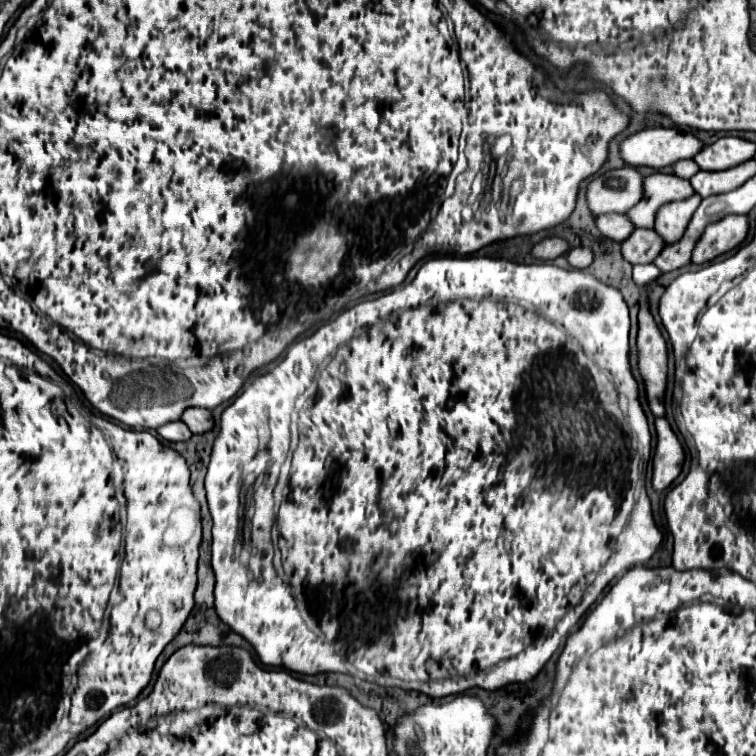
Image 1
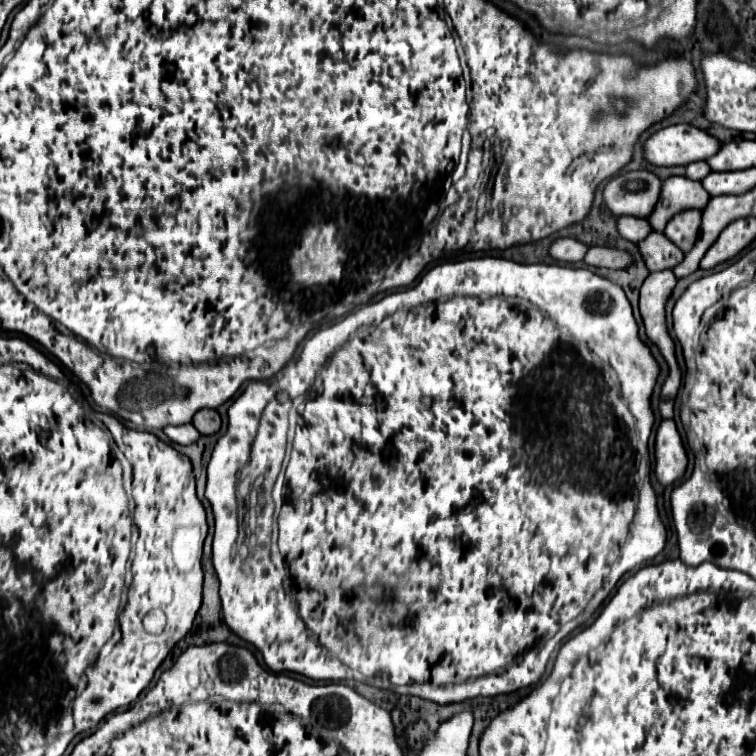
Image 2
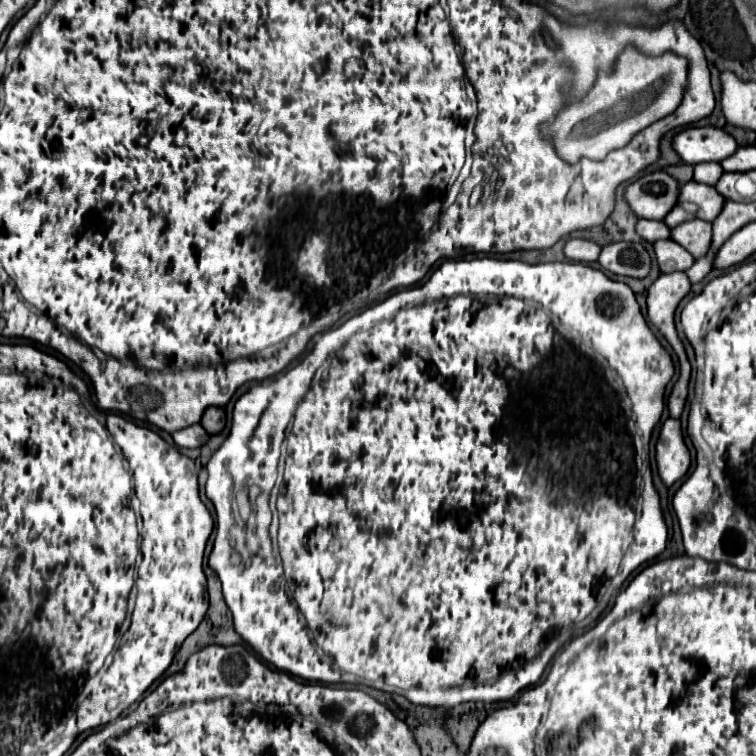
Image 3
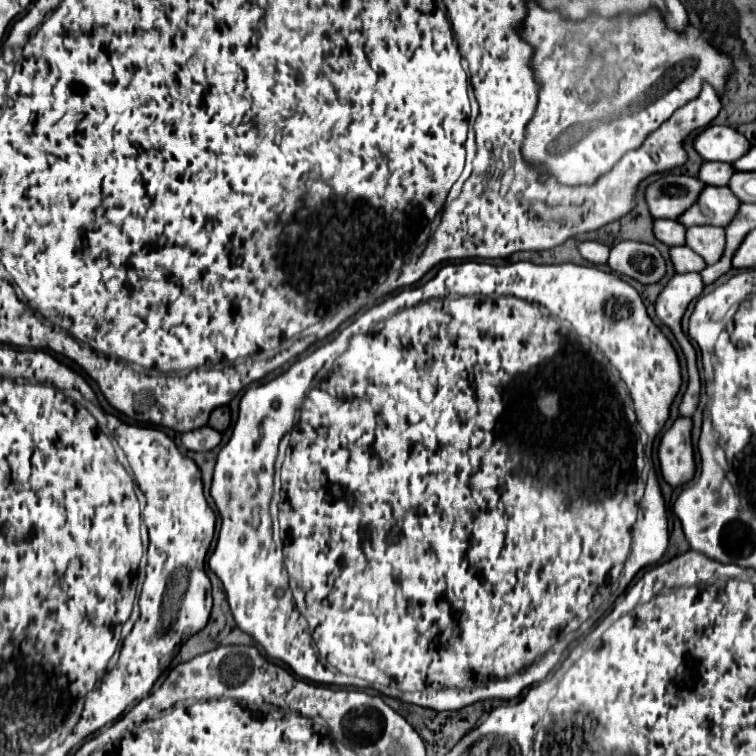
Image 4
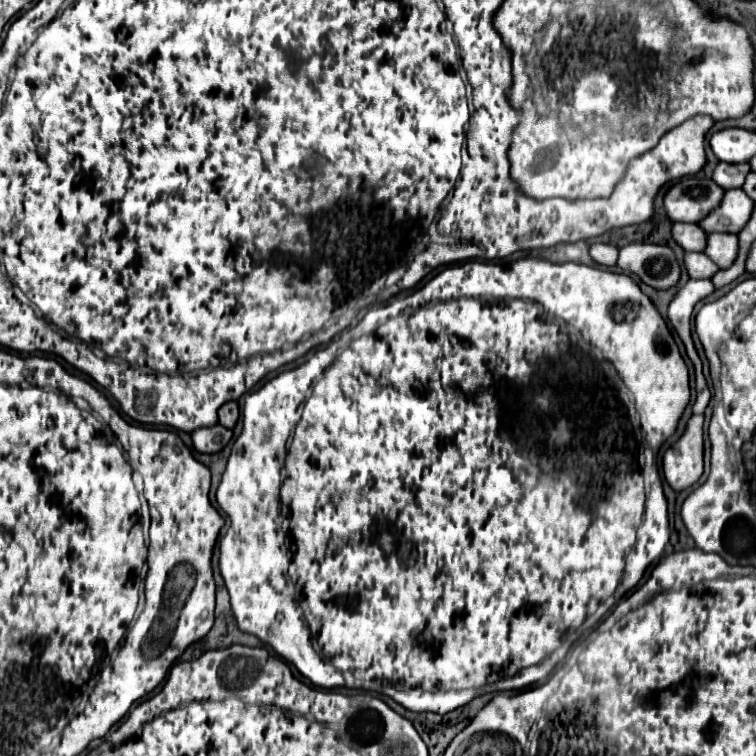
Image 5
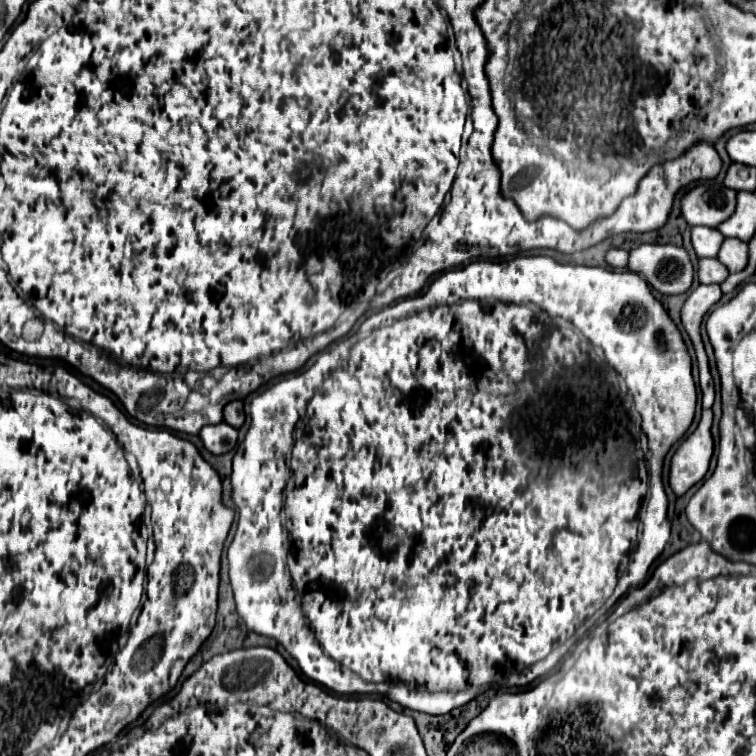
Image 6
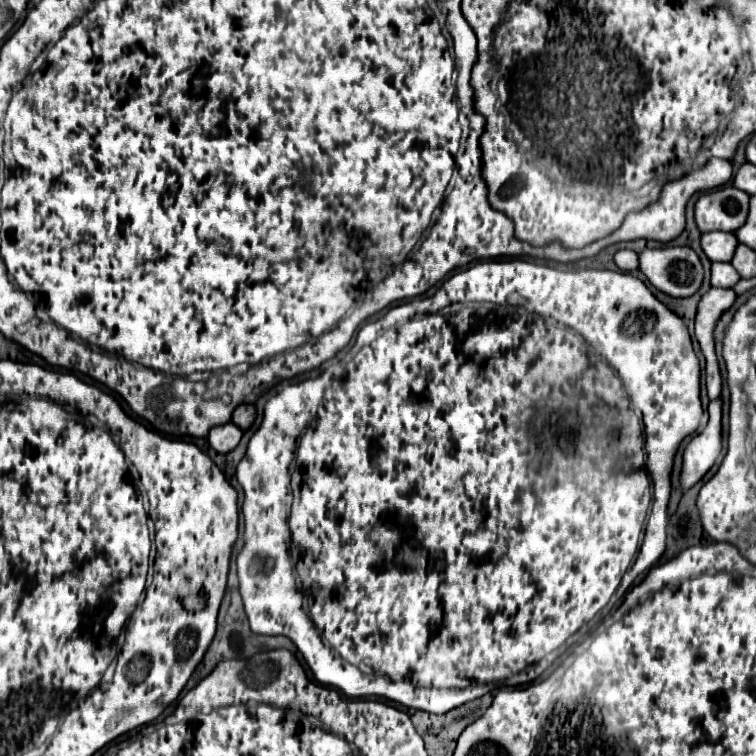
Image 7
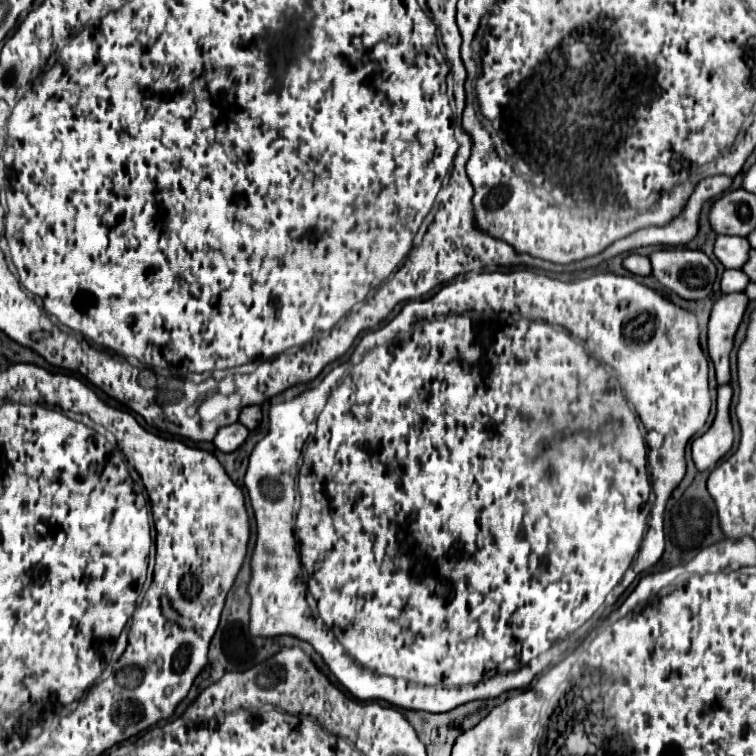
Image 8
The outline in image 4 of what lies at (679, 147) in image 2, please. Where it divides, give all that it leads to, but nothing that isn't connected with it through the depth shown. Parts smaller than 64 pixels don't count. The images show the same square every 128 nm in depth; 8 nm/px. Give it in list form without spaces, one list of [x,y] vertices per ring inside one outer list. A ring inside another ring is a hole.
[[[710,126],[696,138],[694,148],[704,160],[720,160],[732,164],[750,150],[750,142],[736,128]]]

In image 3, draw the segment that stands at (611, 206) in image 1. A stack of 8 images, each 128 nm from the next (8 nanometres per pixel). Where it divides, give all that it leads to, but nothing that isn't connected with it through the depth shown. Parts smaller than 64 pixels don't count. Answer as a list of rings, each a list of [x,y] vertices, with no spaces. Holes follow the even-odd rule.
[[[652,172],[626,188],[624,198],[630,208],[646,220],[664,220],[676,206],[680,196],[680,182],[668,172]]]

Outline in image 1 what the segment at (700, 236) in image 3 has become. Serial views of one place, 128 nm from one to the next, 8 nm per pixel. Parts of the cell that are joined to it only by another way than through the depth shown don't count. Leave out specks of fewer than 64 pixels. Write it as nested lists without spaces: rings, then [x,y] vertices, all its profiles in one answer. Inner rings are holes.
[[[694,194],[688,200],[680,200],[680,202],[666,204],[656,214],[656,226],[654,226],[654,230],[668,244],[678,242],[682,238],[686,226],[688,226],[688,220],[692,218],[692,214],[696,212],[696,208],[700,206],[700,202],[702,202],[702,198],[698,194]]]

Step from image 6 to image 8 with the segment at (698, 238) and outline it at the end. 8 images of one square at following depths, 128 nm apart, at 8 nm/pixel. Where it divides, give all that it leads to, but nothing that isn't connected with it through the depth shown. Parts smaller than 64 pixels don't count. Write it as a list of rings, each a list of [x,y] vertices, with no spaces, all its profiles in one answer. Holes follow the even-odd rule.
[[[718,236],[714,244],[714,254],[726,268],[742,268],[748,262],[750,250],[748,238],[740,236]]]

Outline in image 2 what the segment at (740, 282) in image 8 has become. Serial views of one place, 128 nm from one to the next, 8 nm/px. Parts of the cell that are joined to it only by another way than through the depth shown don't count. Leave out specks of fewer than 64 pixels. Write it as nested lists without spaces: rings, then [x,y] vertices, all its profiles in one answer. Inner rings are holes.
[[[652,232],[638,246],[640,246],[640,252],[642,252],[650,272],[674,268],[676,264],[680,264],[684,260],[684,252],[660,232]]]

